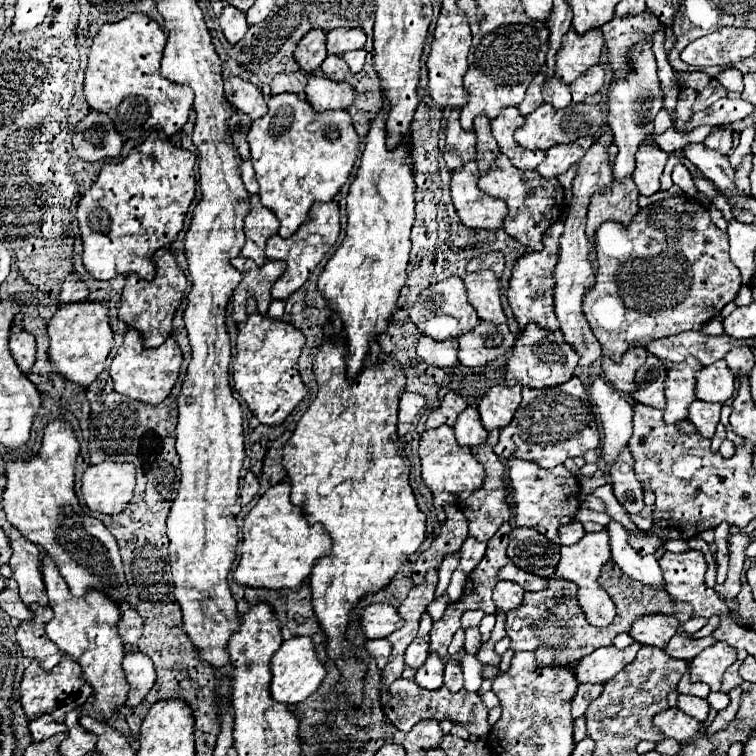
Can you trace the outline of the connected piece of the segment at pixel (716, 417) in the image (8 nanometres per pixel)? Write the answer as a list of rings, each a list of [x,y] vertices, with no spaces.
[[[694,400],[690,404],[688,420],[692,422],[692,426],[696,428],[698,434],[702,434],[704,438],[712,438],[716,424],[720,422],[720,408],[722,408],[722,404],[710,404],[710,402]]]

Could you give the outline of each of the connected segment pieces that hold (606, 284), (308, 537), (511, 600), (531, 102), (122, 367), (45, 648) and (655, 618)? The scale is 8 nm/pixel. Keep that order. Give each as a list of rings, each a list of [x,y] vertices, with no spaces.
[[[692,196],[662,198],[656,204],[642,208],[628,226],[608,220],[596,230],[594,246],[598,260],[596,284],[584,294],[582,312],[590,322],[596,340],[602,344],[604,356],[610,356],[612,360],[622,360],[622,352],[634,344],[646,346],[658,336],[702,330],[702,326],[716,318],[728,302],[734,302],[742,286],[740,270],[728,256],[728,234],[714,226],[708,210]]]
[[[280,482],[266,490],[244,518],[242,558],[234,572],[234,582],[250,588],[300,590],[314,564],[330,554],[330,538],[322,526],[310,526],[298,506],[290,502],[290,484]]]
[[[500,580],[494,586],[494,604],[500,612],[510,612],[510,610],[518,608],[522,604],[522,596],[524,596],[522,586],[518,586],[514,582]]]
[[[538,74],[538,76],[530,82],[528,92],[526,92],[526,98],[524,98],[522,104],[518,106],[520,112],[522,112],[522,116],[528,116],[530,112],[534,112],[534,110],[544,102],[544,100],[542,100],[542,92],[540,92],[544,80],[546,80],[546,76],[544,76],[544,74]]]
[[[130,328],[128,334],[124,336],[124,344],[120,346],[118,354],[112,358],[110,376],[114,380],[114,390],[118,394],[148,404],[160,404],[174,388],[180,374],[180,366],[182,366],[182,352],[172,336],[156,350],[148,350],[142,346],[142,338],[138,336],[138,332]]]
[[[32,604],[32,620],[22,622],[16,630],[16,640],[22,648],[22,654],[26,658],[34,658],[40,662],[44,670],[52,670],[64,656],[64,652],[46,636],[44,626],[52,620],[52,608]]]
[[[646,614],[632,624],[628,634],[640,644],[662,648],[666,646],[670,636],[676,634],[678,624],[680,622],[668,614]]]

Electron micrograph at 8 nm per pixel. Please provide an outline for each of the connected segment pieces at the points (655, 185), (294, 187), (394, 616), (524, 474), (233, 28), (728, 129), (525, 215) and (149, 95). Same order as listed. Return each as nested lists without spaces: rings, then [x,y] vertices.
[[[642,144],[636,152],[636,168],[632,178],[642,196],[652,196],[660,188],[660,176],[666,166],[668,154],[656,144]]]
[[[290,94],[272,96],[268,100],[268,114],[252,124],[246,142],[250,144],[250,158],[256,170],[256,180],[260,184],[258,192],[260,202],[278,216],[280,220],[278,234],[282,238],[294,234],[310,218],[308,212],[314,202],[330,202],[340,192],[340,188],[350,178],[360,144],[358,134],[352,126],[352,118],[346,110],[330,110],[318,114],[306,100],[300,100],[298,96]]]
[[[390,604],[368,606],[362,614],[362,624],[360,624],[366,638],[370,638],[370,640],[372,638],[386,638],[402,626],[404,626],[404,618]]]
[[[512,458],[506,462],[508,478],[514,498],[514,518],[516,526],[530,526],[544,534],[548,540],[558,542],[558,528],[572,522],[580,508],[580,484],[578,478],[568,472],[562,464],[550,470],[538,468],[538,464],[528,460]]]
[[[224,6],[222,16],[220,16],[220,28],[230,44],[236,44],[238,40],[244,38],[248,30],[248,22],[244,18],[244,12],[238,12],[238,8]]]
[[[722,124],[722,126],[714,126],[712,132],[708,134],[708,138],[704,140],[706,148],[728,154],[728,150],[732,148],[732,124]]]
[[[498,154],[490,164],[490,170],[484,176],[480,176],[478,188],[506,202],[508,214],[504,218],[502,228],[530,252],[542,248],[542,232],[546,232],[546,228],[560,220],[566,206],[564,188],[556,178],[542,178],[536,170],[518,170],[510,164],[510,160],[504,154]]]
[[[128,14],[124,20],[120,20],[116,24],[104,24],[102,30],[98,32],[98,36],[94,38],[94,44],[92,44],[90,56],[88,56],[84,96],[92,110],[108,114],[116,132],[124,138],[138,140],[152,130],[160,130],[166,136],[172,136],[188,120],[188,114],[190,114],[192,102],[194,102],[194,92],[190,92],[188,88],[182,88],[178,84],[170,84],[170,80],[160,76],[160,58],[164,52],[164,44],[166,44],[166,34],[146,14]]]

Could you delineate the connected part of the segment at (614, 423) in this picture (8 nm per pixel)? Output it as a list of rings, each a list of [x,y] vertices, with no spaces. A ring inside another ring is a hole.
[[[596,378],[592,382],[590,394],[594,398],[594,404],[598,408],[602,428],[604,428],[602,460],[598,464],[608,474],[620,448],[626,446],[632,436],[632,406],[626,402],[626,398],[618,390],[606,384],[604,378]]]

